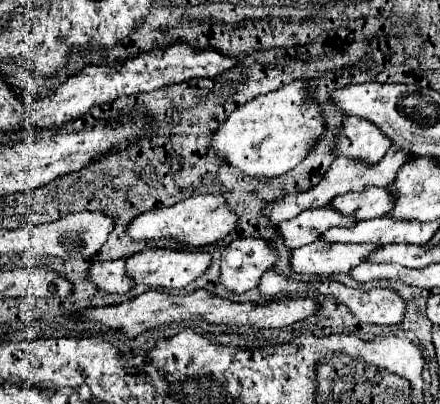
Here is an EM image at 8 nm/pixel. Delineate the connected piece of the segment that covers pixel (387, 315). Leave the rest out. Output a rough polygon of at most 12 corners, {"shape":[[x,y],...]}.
{"shape":[[334,281],[334,299],[360,323],[402,321],[392,289],[358,291]]}

